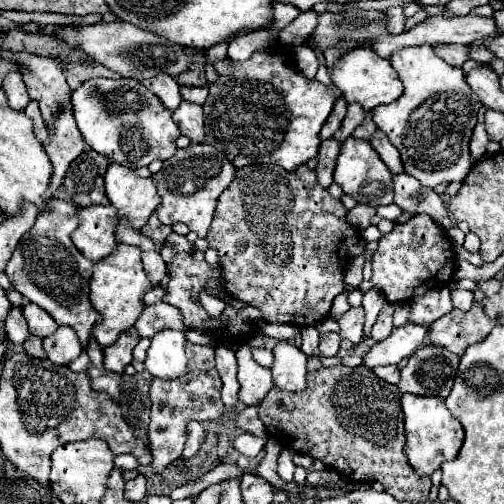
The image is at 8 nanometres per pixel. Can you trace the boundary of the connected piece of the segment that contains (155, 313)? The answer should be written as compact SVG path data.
M159 301L151 307L145 307L141 321L135 325L135 329L141 337L149 337L149 339L155 335L155 331L165 331L165 329L177 329L181 333L187 331L187 327L179 315L179 309L171 307L163 301Z

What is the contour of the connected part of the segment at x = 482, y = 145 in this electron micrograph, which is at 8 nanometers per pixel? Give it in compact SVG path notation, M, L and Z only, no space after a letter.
M477 123L473 130L473 139L471 139L471 155L475 159L483 157L485 151L487 151L487 143L489 143L489 135L485 131L485 125L483 123Z

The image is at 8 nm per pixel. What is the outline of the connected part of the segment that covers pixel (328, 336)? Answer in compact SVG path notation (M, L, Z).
M321 333L321 341L319 341L319 351L321 355L327 357L335 357L339 353L339 333Z

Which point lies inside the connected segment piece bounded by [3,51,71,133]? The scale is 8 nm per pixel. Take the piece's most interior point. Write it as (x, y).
(45, 80)

